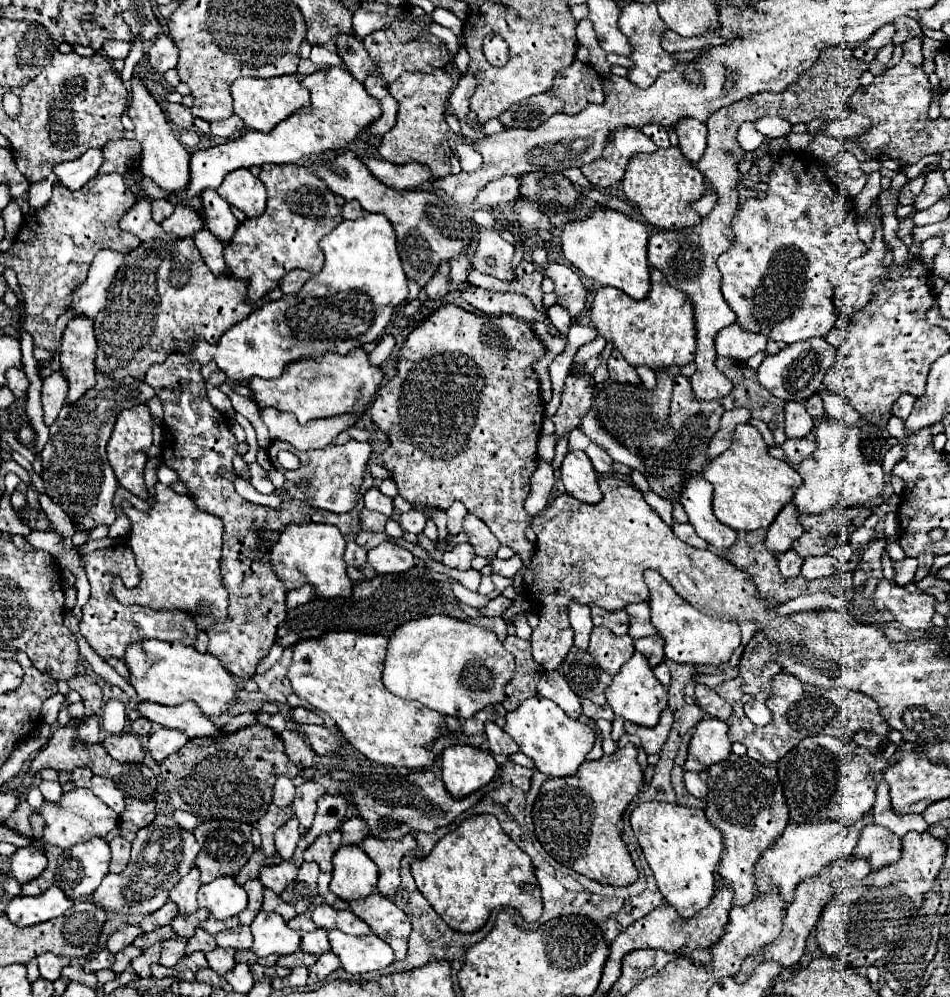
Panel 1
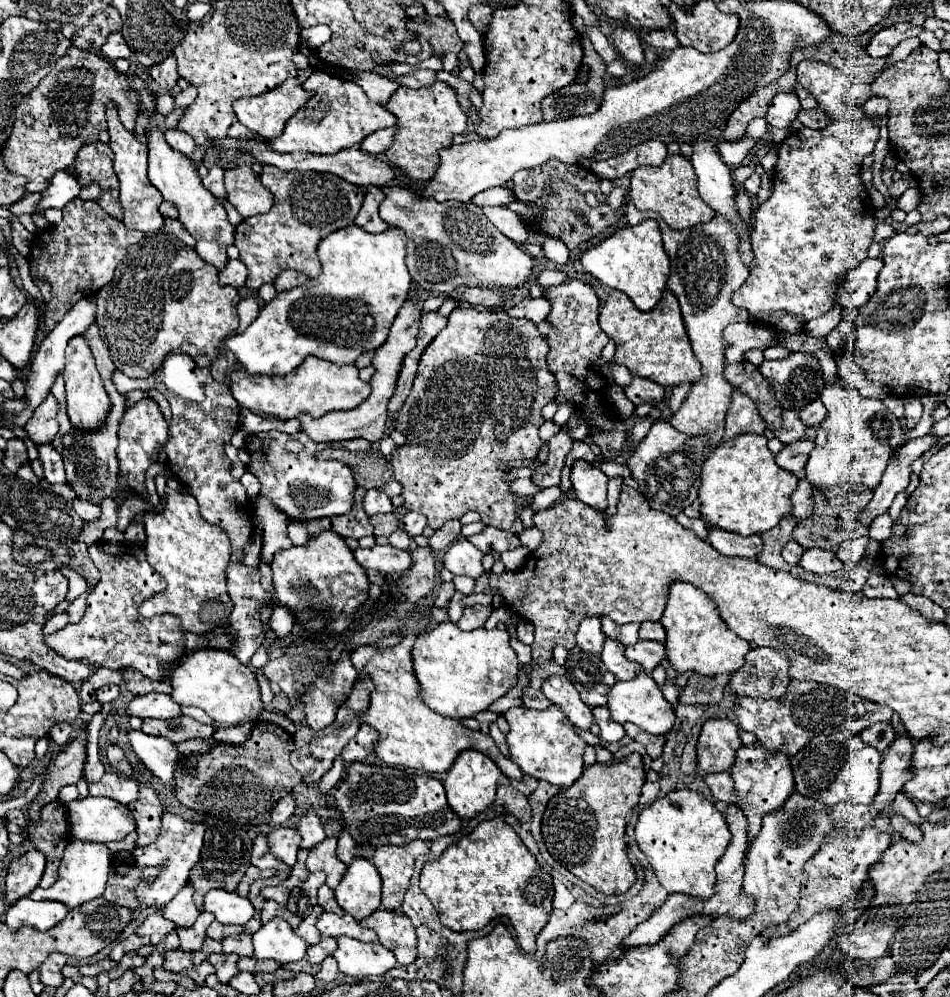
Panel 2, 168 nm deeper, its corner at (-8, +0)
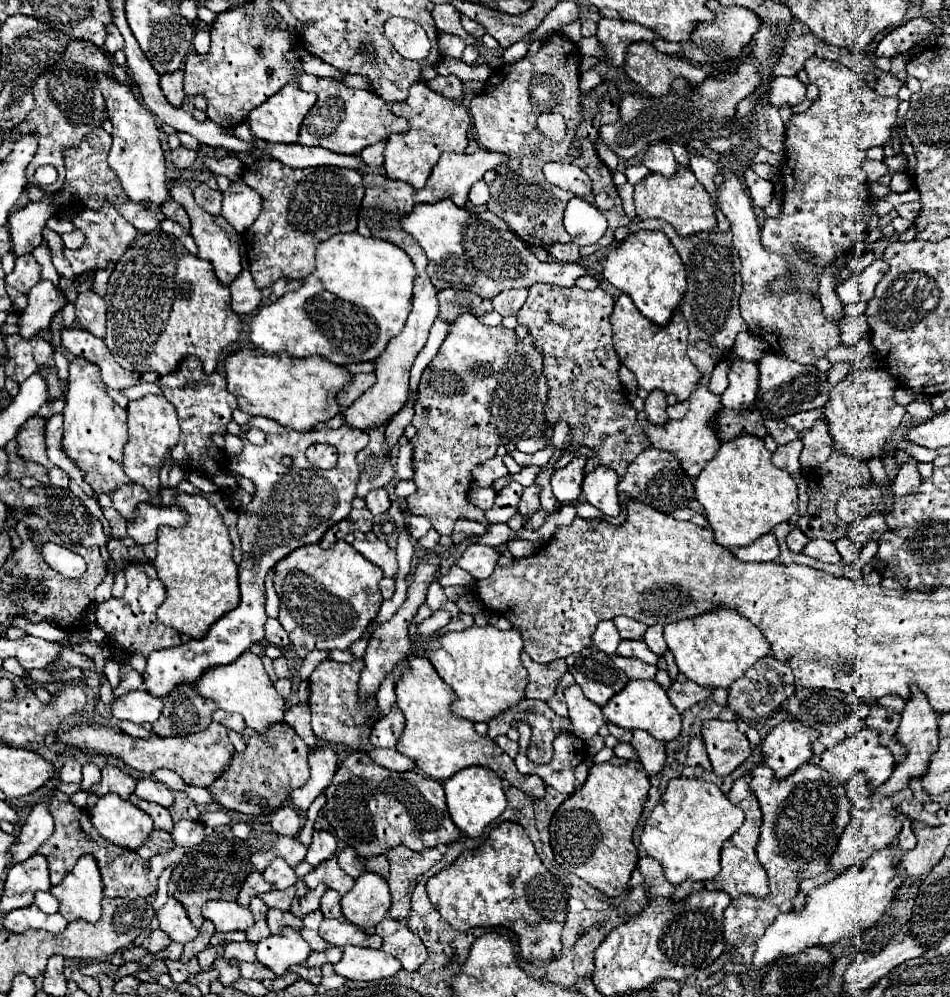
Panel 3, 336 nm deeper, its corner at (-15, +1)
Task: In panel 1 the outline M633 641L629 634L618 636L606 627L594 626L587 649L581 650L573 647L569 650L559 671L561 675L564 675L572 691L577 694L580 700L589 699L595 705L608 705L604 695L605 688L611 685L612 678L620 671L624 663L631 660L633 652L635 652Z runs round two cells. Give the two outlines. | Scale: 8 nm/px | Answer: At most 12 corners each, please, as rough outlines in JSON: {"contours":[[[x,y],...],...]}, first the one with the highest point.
{"contours":[[[594,626],[586,650],[613,678],[635,652],[629,634]],[[573,647],[559,671],[580,700],[608,705],[611,675]]]}

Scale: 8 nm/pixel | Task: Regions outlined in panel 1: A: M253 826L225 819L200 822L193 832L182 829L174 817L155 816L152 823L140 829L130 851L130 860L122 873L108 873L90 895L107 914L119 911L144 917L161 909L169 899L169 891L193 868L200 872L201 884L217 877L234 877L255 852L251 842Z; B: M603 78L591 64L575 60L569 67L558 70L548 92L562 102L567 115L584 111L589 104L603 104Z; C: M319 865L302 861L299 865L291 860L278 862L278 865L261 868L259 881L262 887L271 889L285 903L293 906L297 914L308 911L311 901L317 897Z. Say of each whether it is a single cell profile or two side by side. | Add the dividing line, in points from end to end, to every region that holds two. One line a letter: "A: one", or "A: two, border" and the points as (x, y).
A: two, border (192, 832), (199, 846), (194, 863), (196, 867)
B: one
C: two, border (299, 865), (296, 876), (280, 895)

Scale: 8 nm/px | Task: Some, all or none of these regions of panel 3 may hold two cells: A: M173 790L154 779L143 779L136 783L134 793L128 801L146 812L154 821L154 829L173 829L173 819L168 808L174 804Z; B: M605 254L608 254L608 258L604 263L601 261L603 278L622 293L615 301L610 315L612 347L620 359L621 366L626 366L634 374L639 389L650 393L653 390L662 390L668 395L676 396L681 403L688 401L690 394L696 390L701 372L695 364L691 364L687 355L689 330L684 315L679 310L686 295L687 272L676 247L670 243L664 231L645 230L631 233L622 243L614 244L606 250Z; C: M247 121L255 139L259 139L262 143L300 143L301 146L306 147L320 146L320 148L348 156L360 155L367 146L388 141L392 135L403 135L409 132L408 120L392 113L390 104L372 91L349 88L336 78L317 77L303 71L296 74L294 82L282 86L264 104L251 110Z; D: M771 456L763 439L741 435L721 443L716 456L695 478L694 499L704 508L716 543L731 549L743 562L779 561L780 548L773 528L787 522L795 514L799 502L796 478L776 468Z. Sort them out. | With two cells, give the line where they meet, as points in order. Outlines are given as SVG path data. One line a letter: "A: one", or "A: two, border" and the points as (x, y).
A: two, border (132, 793), (150, 801), (167, 809)
B: two, border (622, 293), (631, 300), (641, 313), (658, 325), (666, 325), (671, 315), (678, 309)
C: two, border (295, 81), (304, 91), (312, 92), (316, 97), (299, 125), (299, 142)
D: two, border (771, 532), (760, 535), (746, 545), (731, 549)

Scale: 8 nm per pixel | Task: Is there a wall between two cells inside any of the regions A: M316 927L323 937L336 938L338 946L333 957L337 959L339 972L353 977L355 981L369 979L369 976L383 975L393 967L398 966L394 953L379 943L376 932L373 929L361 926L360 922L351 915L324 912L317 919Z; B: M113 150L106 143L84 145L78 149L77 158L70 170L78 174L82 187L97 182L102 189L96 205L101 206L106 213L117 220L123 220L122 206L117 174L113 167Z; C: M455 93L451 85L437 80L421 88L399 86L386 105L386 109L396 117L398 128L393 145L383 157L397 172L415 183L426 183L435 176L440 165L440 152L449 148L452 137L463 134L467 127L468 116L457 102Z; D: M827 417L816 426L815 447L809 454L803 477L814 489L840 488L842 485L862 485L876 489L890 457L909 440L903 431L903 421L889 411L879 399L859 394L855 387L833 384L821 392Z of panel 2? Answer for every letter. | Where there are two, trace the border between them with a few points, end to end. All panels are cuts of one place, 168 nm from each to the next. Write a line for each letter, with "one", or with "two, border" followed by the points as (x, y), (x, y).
A: two, border (335, 937), (344, 934), (364, 941), (378, 940)
B: one
C: one
D: one

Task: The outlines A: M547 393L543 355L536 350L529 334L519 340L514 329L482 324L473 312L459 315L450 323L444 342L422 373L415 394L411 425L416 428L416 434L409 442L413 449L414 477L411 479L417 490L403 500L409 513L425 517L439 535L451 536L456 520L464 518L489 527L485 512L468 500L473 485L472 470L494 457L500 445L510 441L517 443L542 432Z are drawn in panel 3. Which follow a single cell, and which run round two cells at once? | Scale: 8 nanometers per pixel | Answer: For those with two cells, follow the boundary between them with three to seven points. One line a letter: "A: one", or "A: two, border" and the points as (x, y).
A: one

